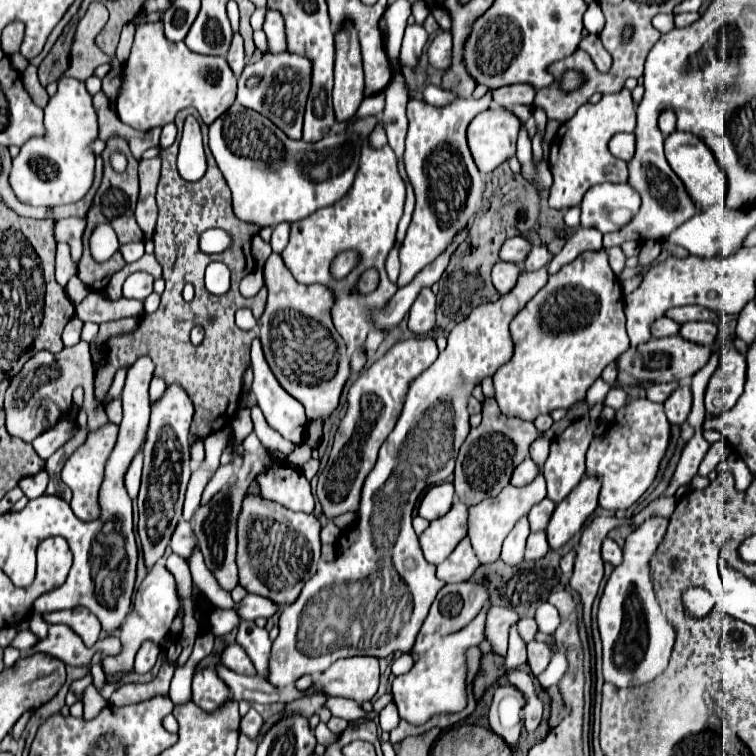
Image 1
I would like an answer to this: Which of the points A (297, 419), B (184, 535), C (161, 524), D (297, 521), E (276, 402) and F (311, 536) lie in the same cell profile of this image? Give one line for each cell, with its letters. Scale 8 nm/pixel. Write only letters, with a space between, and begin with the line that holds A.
A E
B
C
D F

